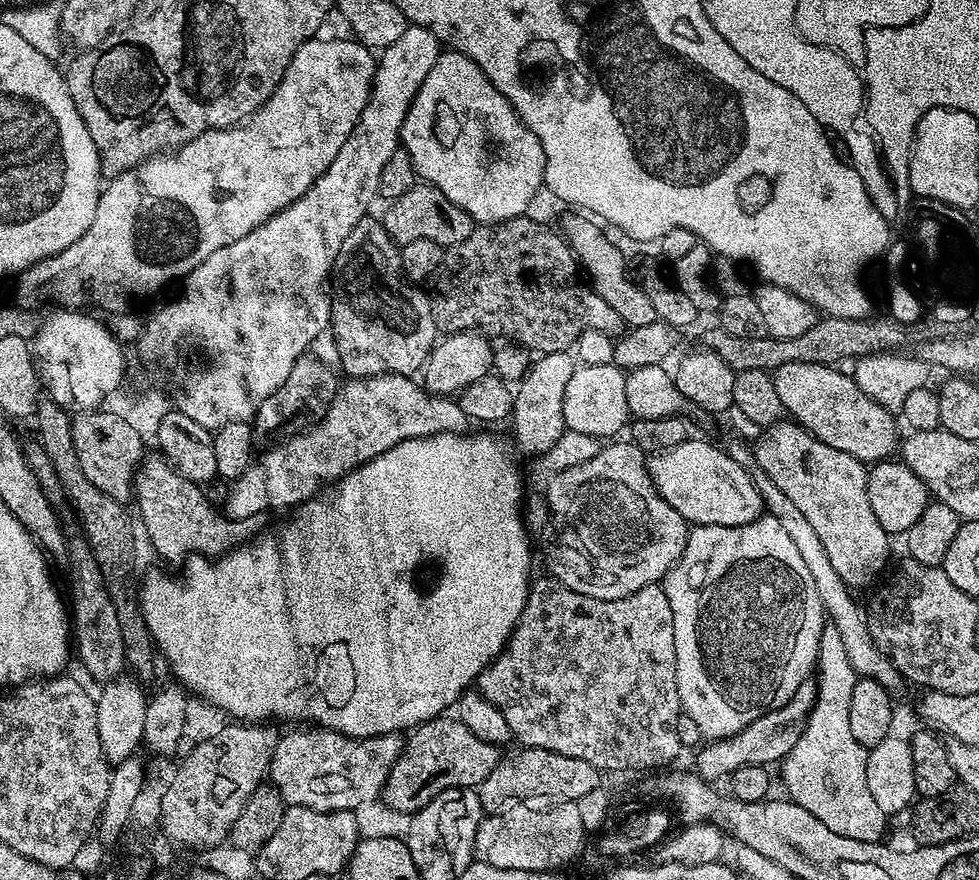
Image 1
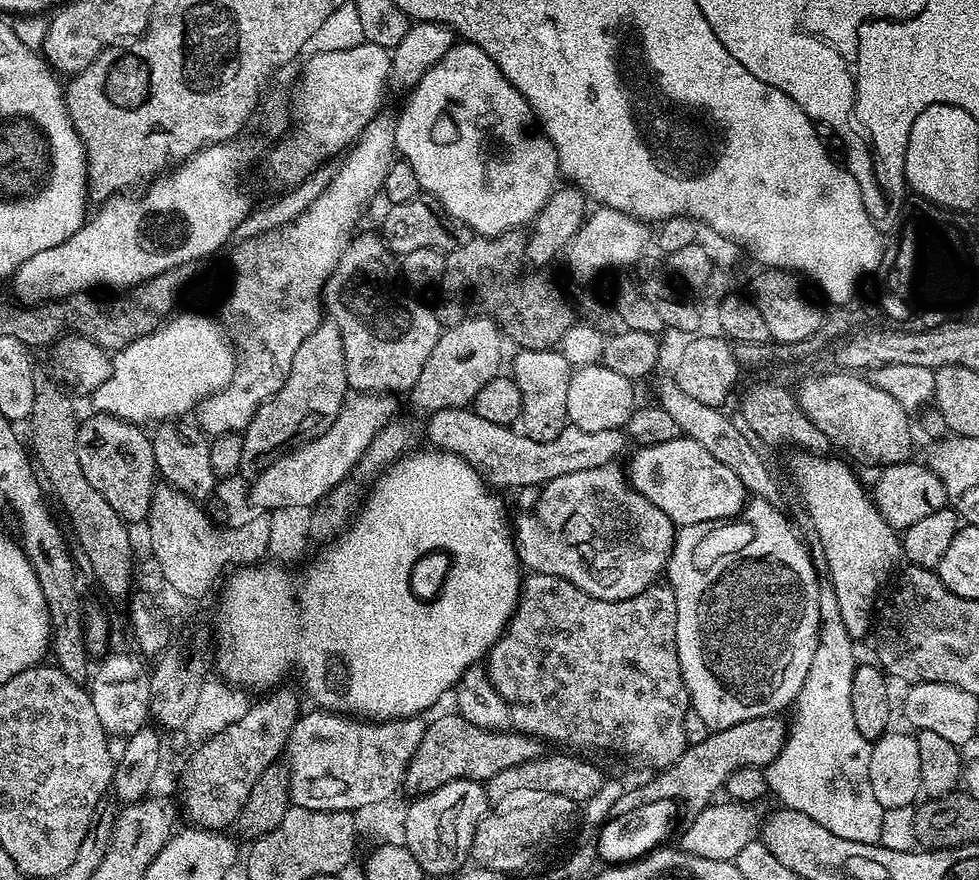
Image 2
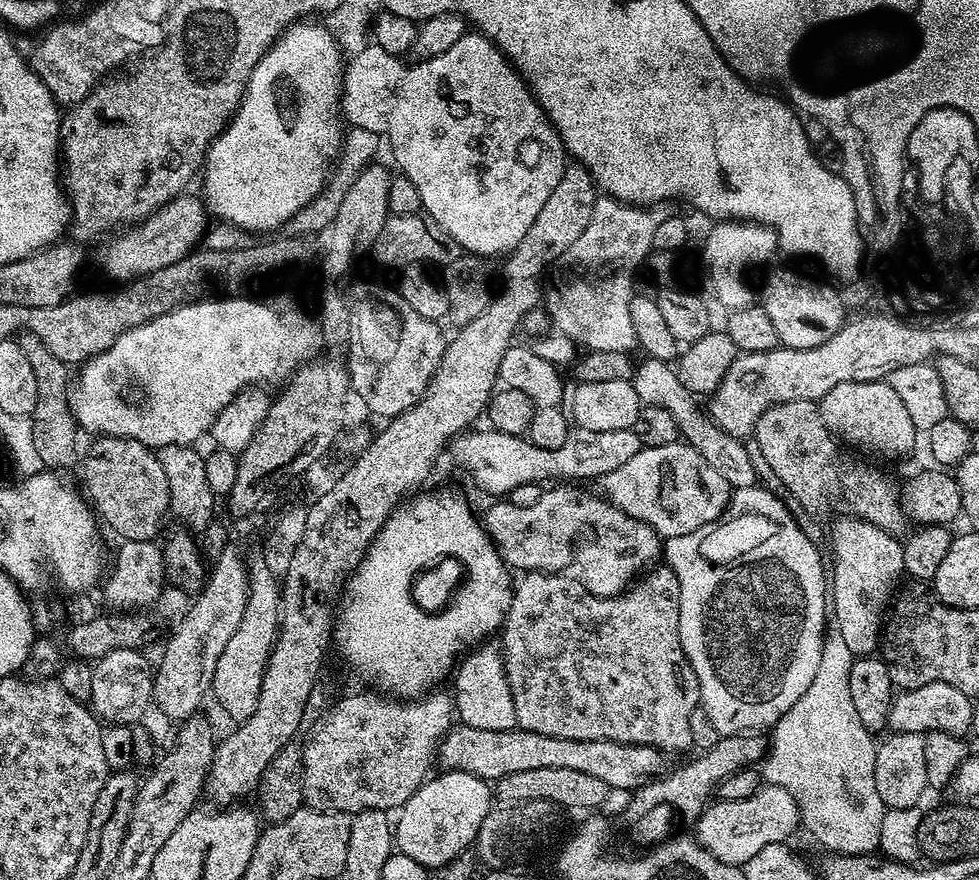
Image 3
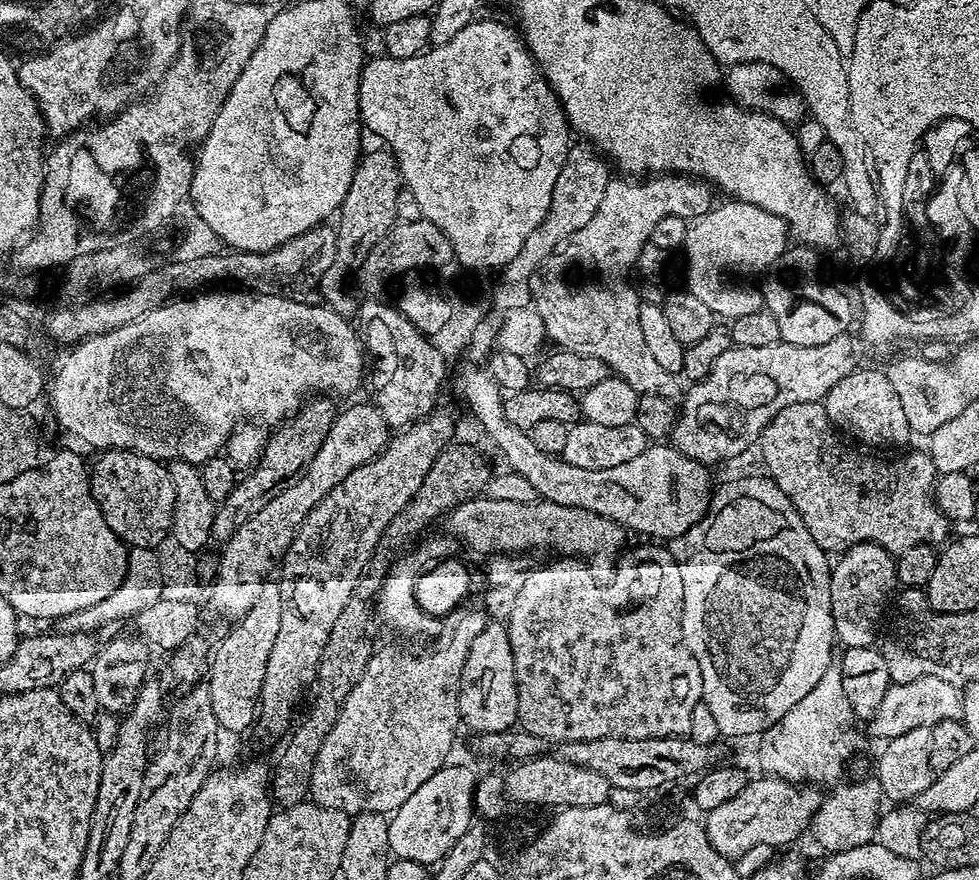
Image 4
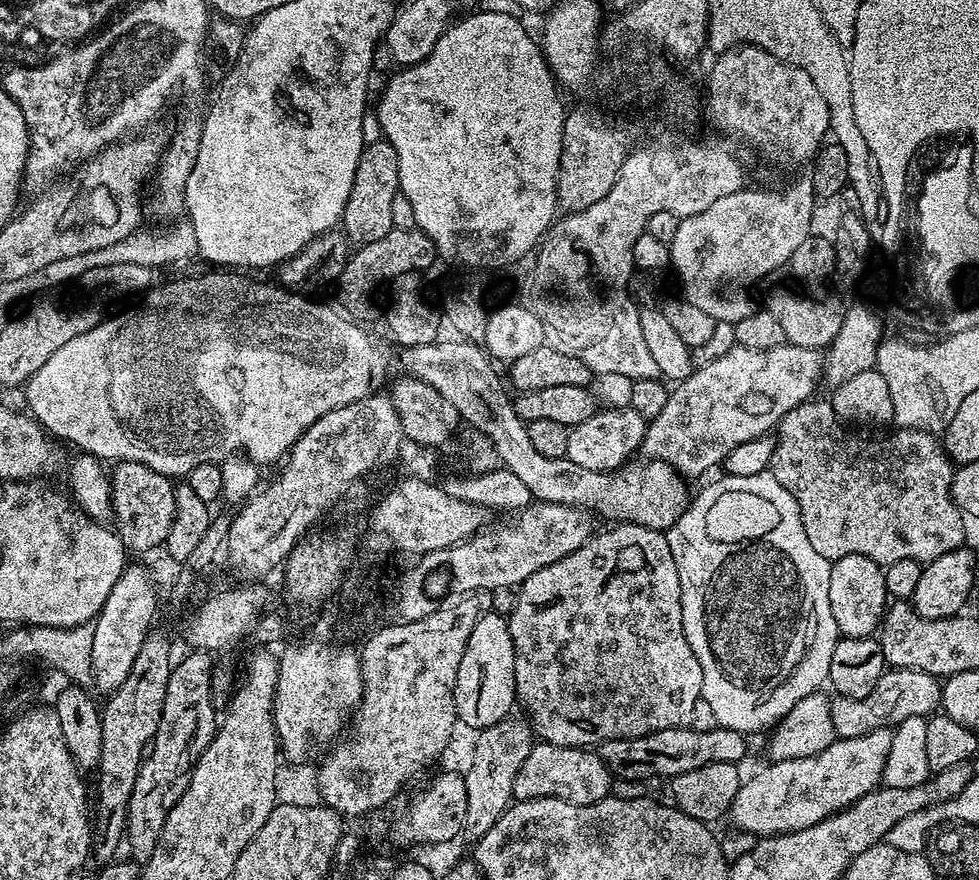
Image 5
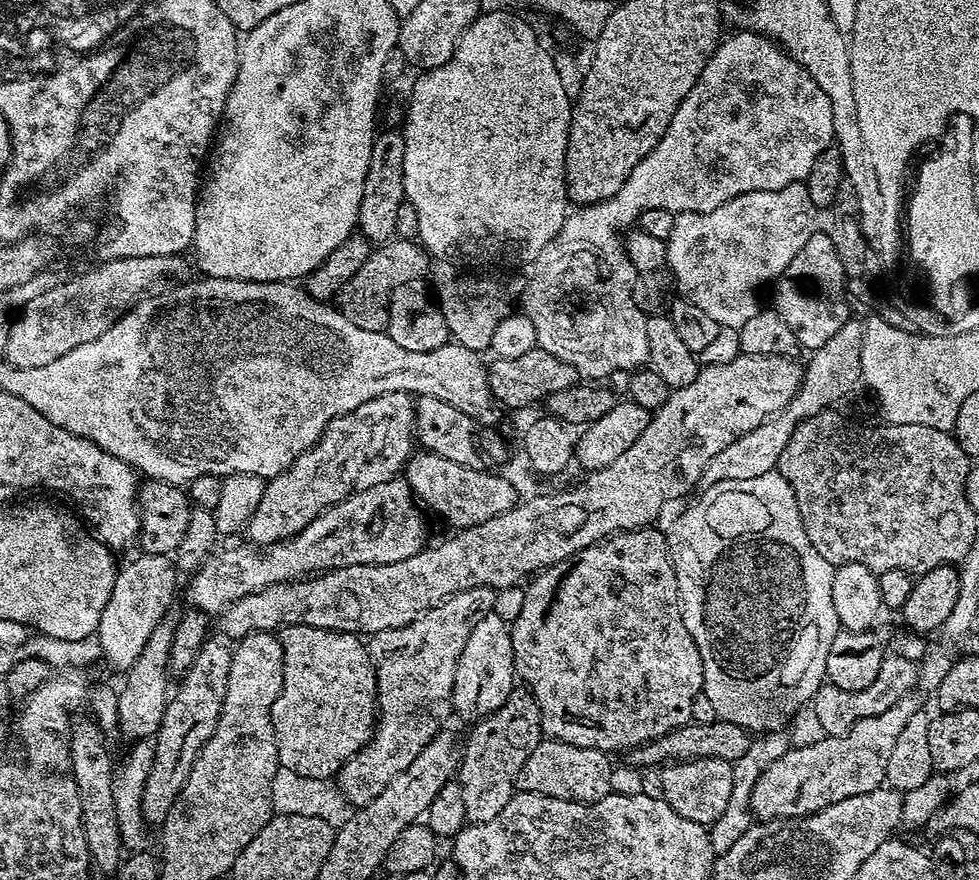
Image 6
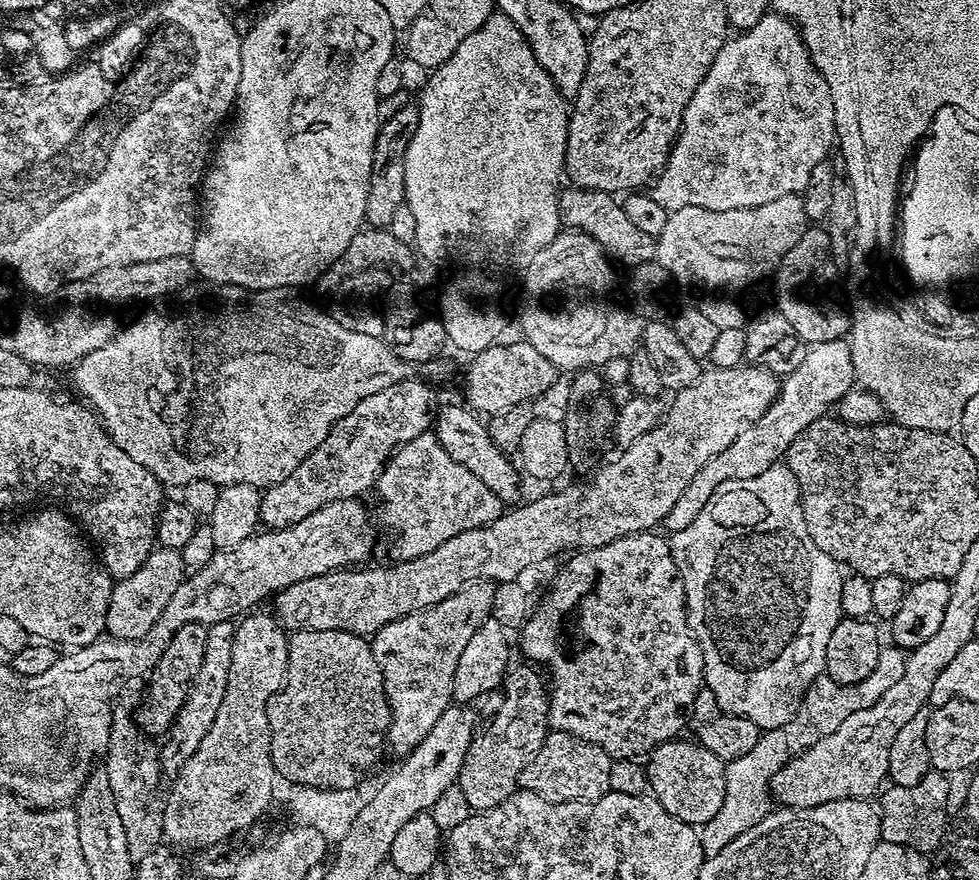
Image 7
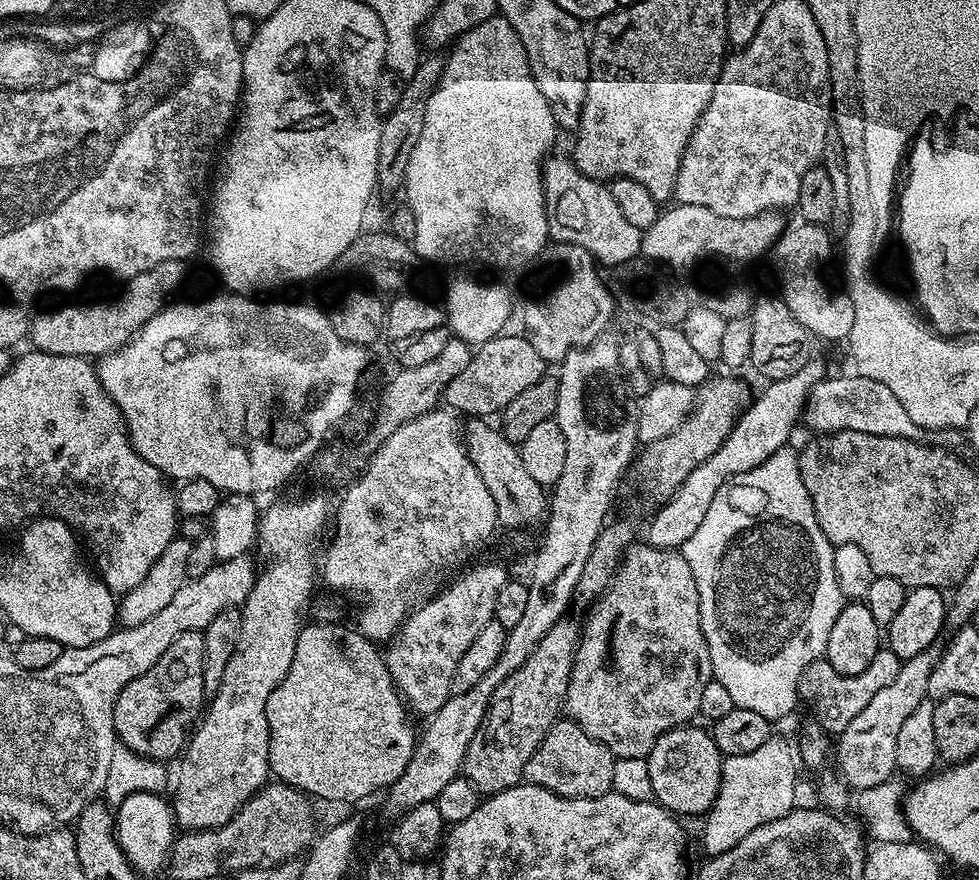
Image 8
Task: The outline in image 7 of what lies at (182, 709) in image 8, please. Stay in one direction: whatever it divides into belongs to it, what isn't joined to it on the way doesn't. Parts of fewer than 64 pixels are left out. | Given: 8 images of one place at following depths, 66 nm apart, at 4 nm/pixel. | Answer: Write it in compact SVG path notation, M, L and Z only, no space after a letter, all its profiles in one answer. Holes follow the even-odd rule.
M190 622L186 626L178 626L174 638L170 638L170 646L164 648L162 658L147 677L148 689L144 692L144 701L135 709L134 717L137 727L145 734L167 733L174 722L178 710L188 697L190 686L194 682L194 674L198 674L198 666L202 666L202 654L206 654L207 624ZM152 676L152 677L151 677Z

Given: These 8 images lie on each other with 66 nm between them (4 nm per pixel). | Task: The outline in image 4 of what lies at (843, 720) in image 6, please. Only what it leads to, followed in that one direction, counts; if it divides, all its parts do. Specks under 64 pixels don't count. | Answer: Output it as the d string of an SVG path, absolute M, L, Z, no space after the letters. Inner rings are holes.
M914 678L914 682L889 684L878 710L867 721L867 735L877 736L880 742L898 738L898 734L906 734L906 730L932 728L938 722L959 720L961 689L950 682L942 682L942 678Z

